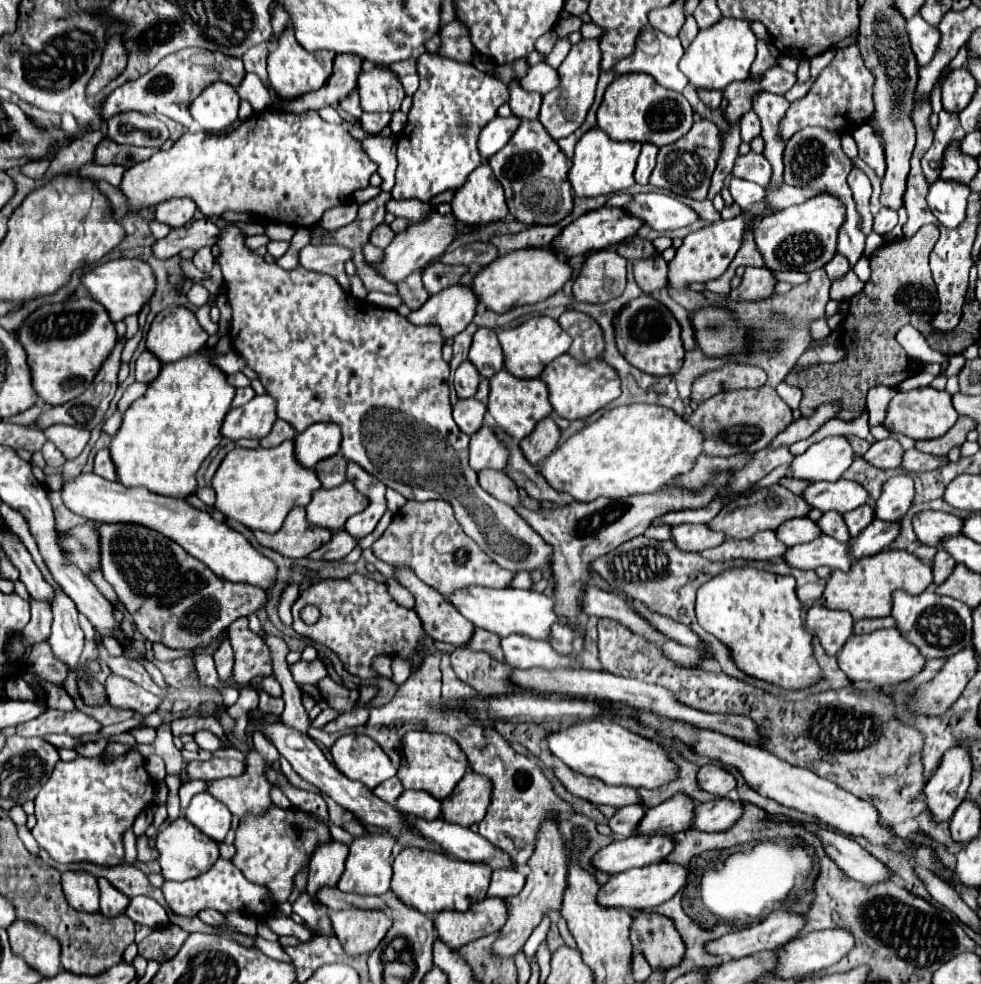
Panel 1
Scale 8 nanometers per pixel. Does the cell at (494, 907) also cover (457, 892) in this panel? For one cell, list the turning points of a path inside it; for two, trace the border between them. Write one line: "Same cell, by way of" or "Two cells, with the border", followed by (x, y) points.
Two cells, with the border (433, 917), (446, 910), (453, 910), (455, 913), (466, 913), (474, 904), (482, 902), (487, 897)

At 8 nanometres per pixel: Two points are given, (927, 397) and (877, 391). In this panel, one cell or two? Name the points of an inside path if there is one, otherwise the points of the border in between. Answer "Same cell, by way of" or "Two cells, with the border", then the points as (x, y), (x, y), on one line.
Two cells, with the border (882, 425), (889, 401), (893, 398), (893, 395), (896, 395), (897, 391)

